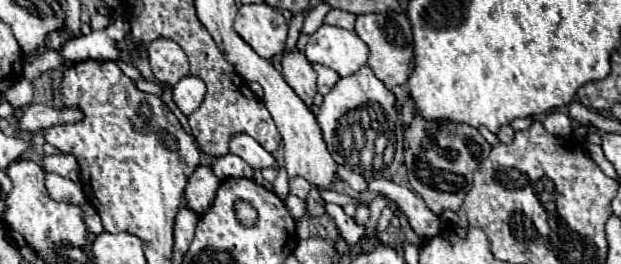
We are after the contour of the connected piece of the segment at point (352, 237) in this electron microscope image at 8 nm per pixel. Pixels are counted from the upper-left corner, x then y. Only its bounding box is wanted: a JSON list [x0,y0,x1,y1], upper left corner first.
[325,203,364,246]

